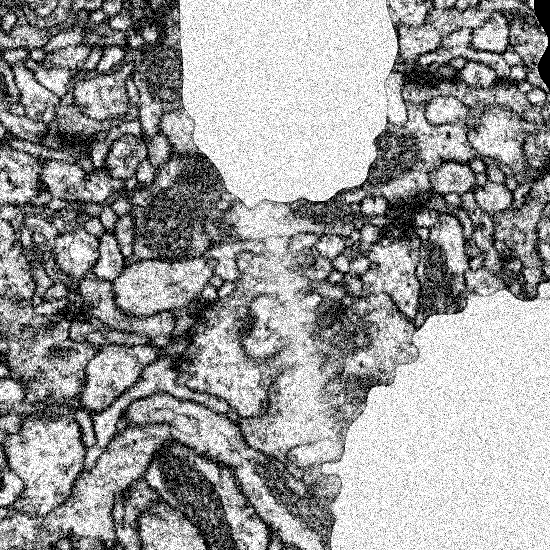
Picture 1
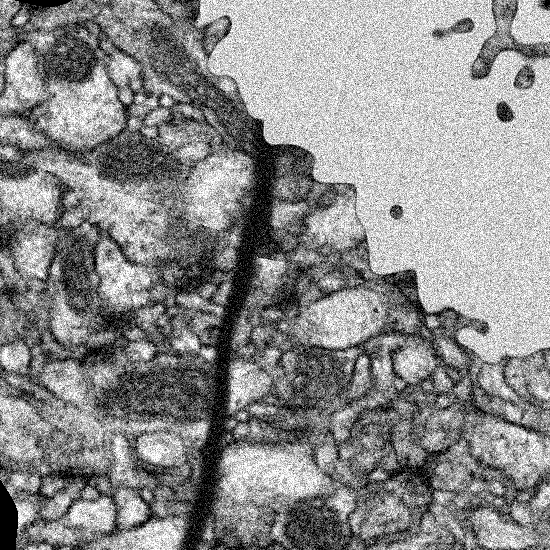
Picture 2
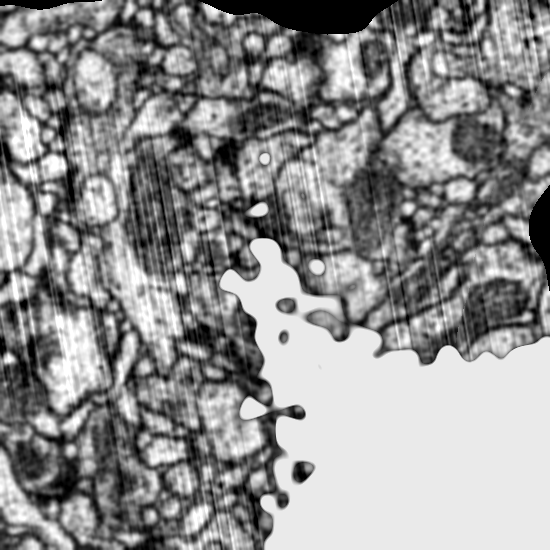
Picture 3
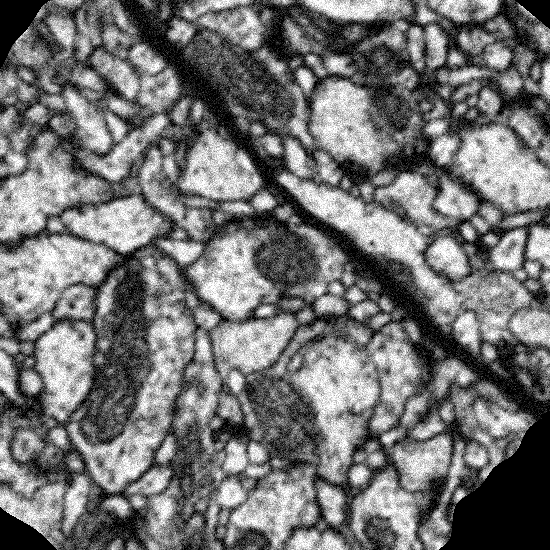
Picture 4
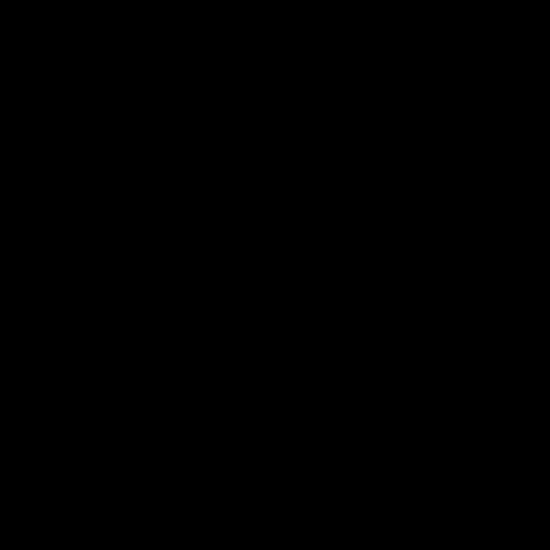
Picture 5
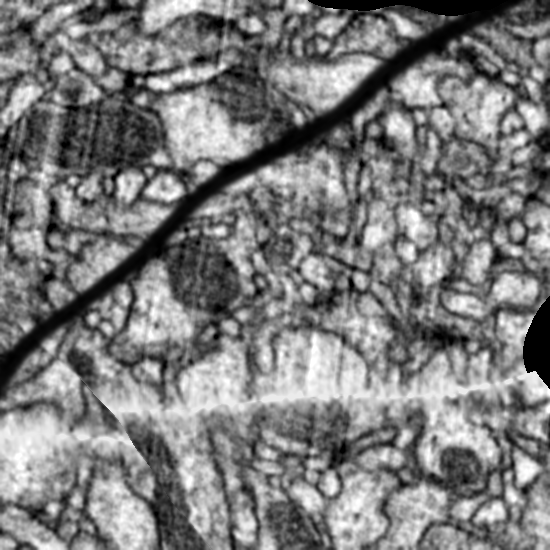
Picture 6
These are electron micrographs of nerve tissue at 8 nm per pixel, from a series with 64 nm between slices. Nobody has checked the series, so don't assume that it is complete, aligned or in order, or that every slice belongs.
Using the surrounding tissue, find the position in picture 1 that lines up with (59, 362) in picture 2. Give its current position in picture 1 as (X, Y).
(450, 191)

